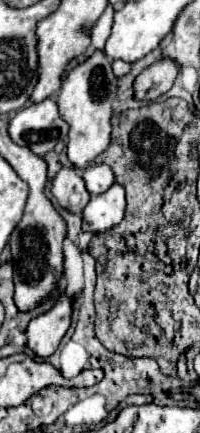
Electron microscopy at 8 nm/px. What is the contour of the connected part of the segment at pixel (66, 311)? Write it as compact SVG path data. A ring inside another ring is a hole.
M61 292L57 302L37 318L33 318L25 330L27 346L39 356L49 358L61 344L65 332L69 330L73 320L73 302Z

